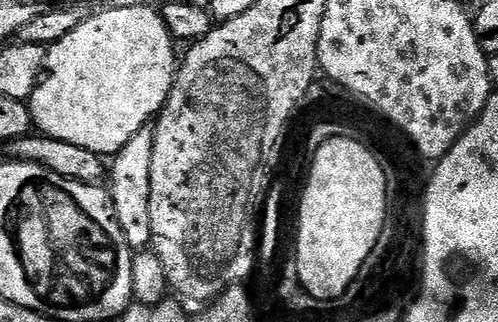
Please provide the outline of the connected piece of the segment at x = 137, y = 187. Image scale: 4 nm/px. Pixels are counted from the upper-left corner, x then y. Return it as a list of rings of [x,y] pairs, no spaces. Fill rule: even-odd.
[[[155,125],[143,126],[118,153],[110,158],[110,197],[112,211],[118,220],[118,228],[122,228],[122,236],[126,236],[126,244],[132,251],[147,250],[152,245],[152,229],[150,228],[150,164],[154,164]]]

